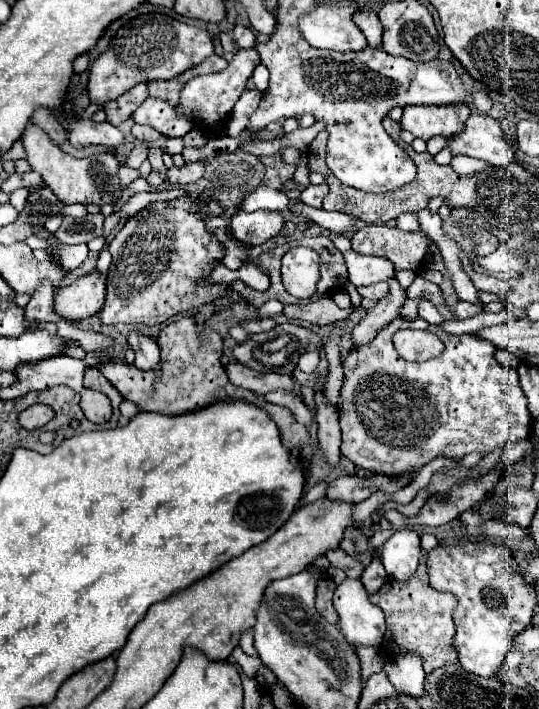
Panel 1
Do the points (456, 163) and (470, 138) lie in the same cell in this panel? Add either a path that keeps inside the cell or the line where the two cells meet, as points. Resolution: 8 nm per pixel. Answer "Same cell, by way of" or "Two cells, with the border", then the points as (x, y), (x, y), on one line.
Two cells, with the border (454, 155), (462, 154), (465, 156), (470, 156), (471, 158), (478, 158), (479, 160), (483, 160), (483, 162), (490, 164), (492, 167)

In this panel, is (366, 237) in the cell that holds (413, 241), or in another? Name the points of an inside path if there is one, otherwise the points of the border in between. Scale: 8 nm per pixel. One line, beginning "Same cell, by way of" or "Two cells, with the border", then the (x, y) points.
Same cell, by way of (376, 231)

